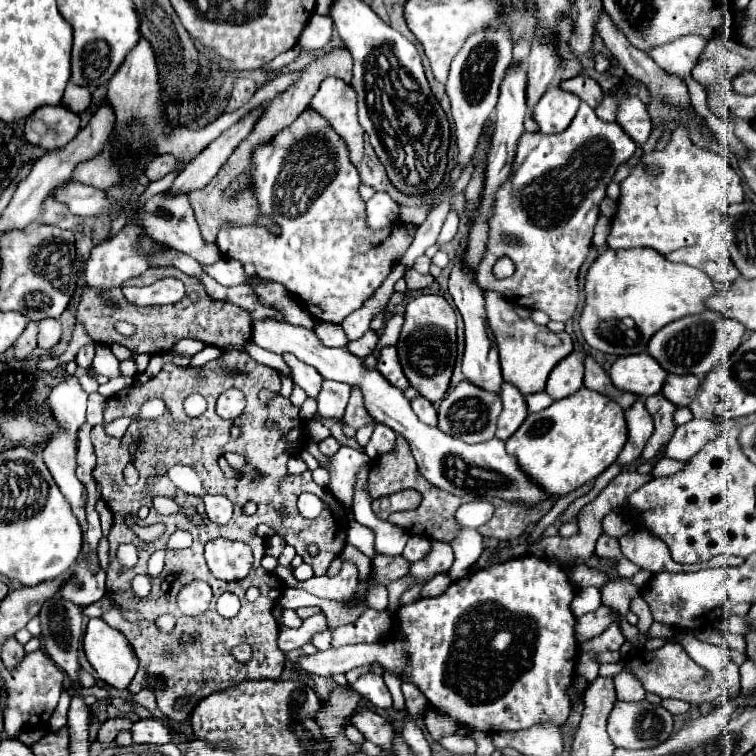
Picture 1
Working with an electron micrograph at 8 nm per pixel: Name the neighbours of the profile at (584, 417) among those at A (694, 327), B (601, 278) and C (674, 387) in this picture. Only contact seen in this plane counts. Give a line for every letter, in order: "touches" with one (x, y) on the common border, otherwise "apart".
A: apart
B: apart
C: apart

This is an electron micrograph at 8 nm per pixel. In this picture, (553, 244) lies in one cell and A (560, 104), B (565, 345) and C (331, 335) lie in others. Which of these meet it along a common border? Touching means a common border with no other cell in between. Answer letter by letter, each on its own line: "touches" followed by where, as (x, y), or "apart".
A: touches (566, 127)
B: touches (503, 296)
C: apart

